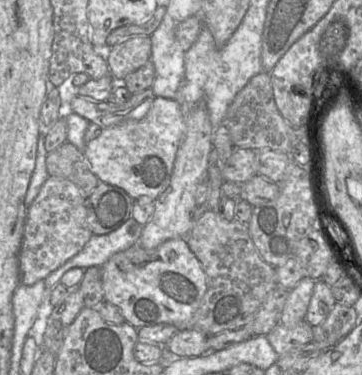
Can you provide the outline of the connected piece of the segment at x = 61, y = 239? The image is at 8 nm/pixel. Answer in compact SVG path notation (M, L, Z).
M49 176L27 209L19 253L20 283L31 286L78 254L93 236L87 223L86 198L69 180Z

